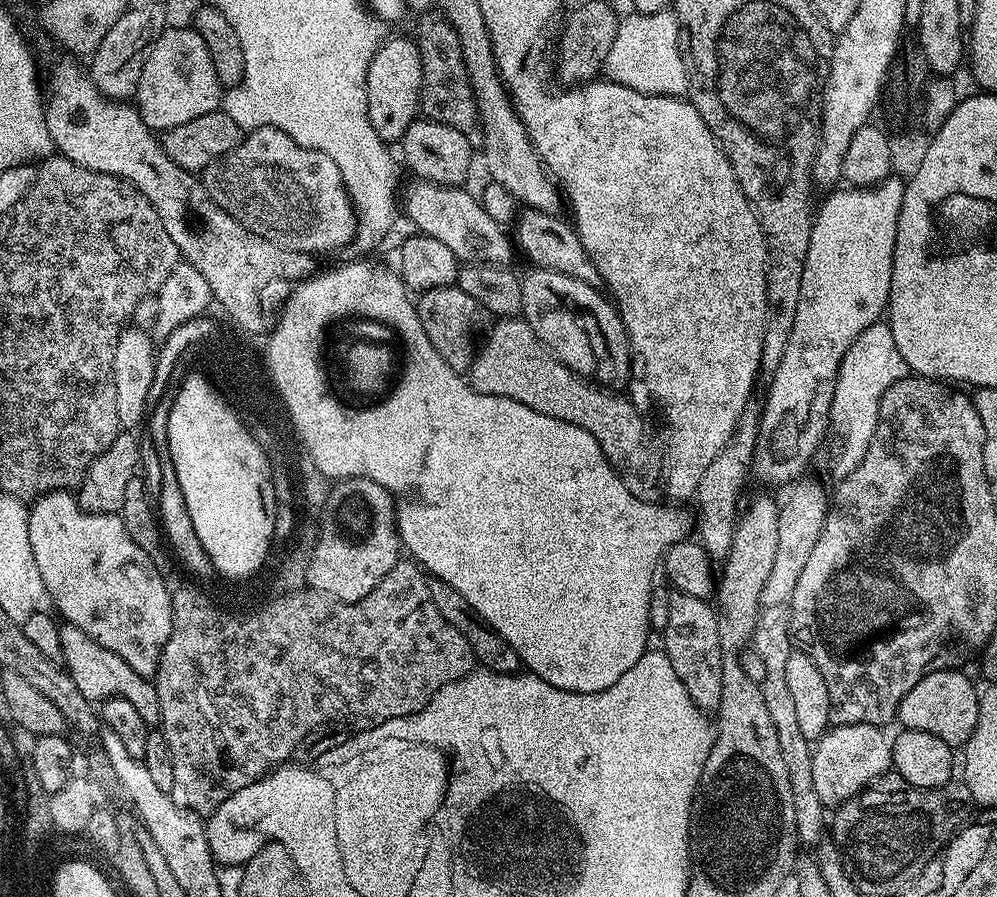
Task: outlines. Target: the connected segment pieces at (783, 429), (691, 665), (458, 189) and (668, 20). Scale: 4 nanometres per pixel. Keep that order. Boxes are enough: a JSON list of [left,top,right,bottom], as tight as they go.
[[754,174,905,485],[662,591,722,710],[402,182,514,266],[603,10,688,98]]

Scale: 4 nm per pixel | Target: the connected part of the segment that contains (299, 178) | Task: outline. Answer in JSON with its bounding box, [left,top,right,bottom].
[202,128,356,254]

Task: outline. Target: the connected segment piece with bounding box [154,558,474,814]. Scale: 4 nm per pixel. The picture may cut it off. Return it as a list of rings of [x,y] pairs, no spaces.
[[[408,558],[397,560],[396,565],[388,571],[386,578],[378,582],[371,591],[372,596],[356,607],[345,607],[344,604],[333,603],[324,596],[305,593],[289,596],[264,608],[263,612],[249,616],[241,611],[238,616],[232,612],[223,612],[215,608],[196,588],[180,588],[172,592],[172,629],[170,638],[162,650],[160,669],[156,671],[154,683],[158,690],[158,706],[160,707],[159,727],[164,728],[164,740],[168,743],[168,760],[172,763],[172,784],[170,791],[178,806],[186,806],[201,814],[211,814],[230,794],[242,790],[242,786],[250,786],[255,780],[268,775],[269,771],[283,765],[295,753],[298,742],[323,724],[332,720],[342,720],[349,726],[375,726],[393,720],[395,716],[413,716],[430,702],[430,698],[442,686],[462,678],[474,667],[474,657],[470,650],[470,642],[438,614],[438,606],[434,606],[434,598],[430,598],[428,589],[429,577],[419,564]]]

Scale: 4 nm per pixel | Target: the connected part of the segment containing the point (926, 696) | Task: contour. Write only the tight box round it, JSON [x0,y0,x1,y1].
[896,668,981,750]

